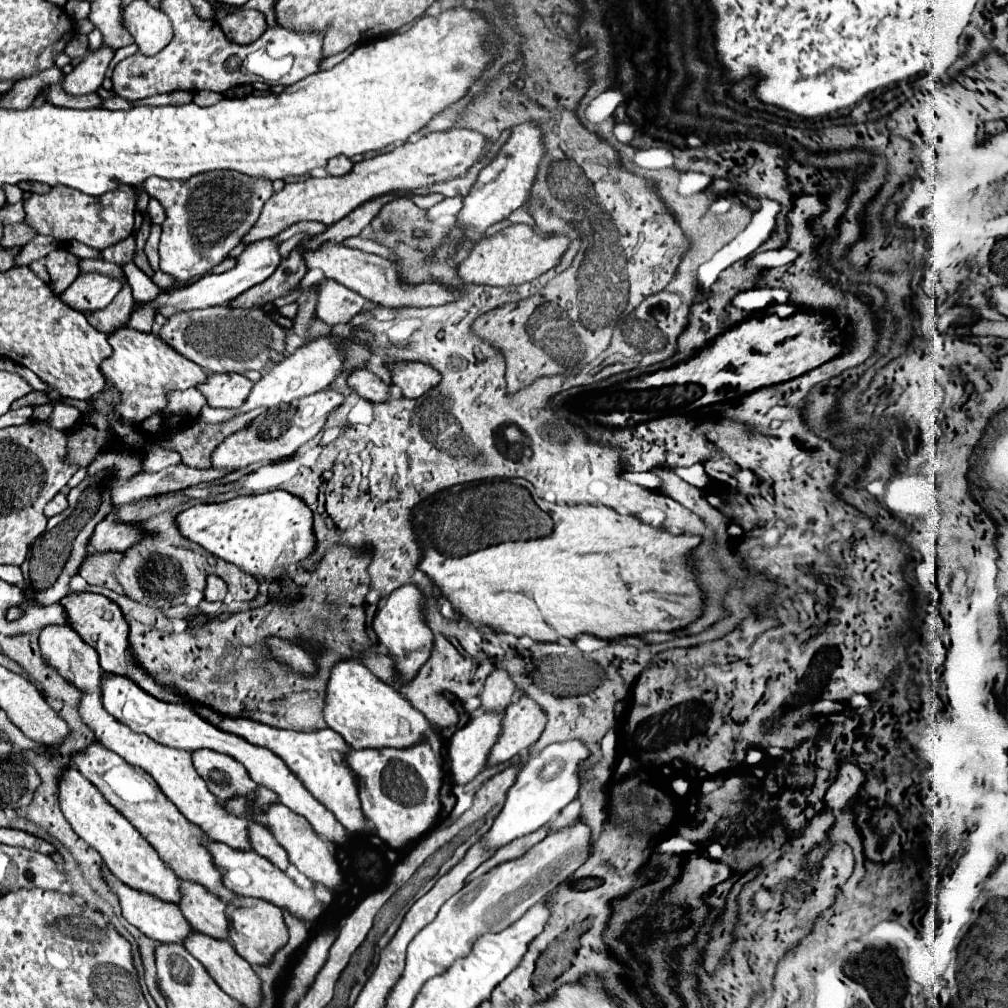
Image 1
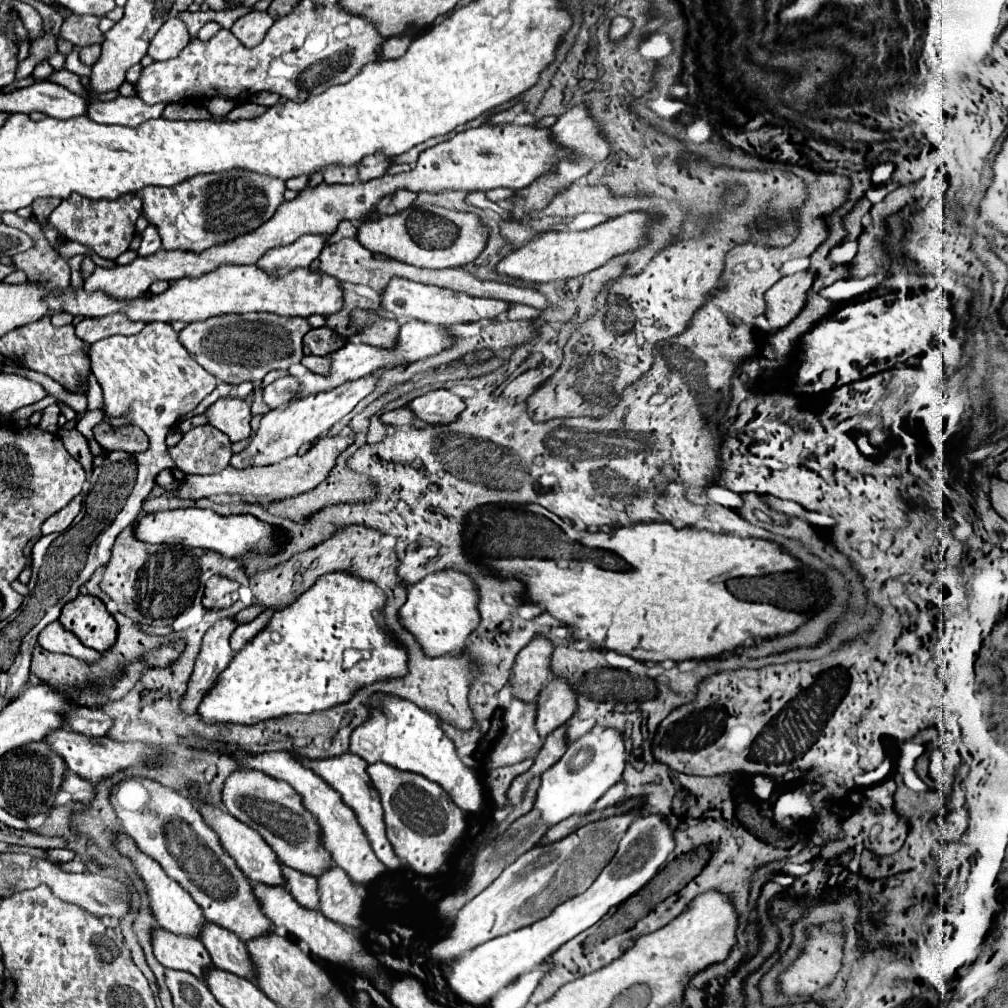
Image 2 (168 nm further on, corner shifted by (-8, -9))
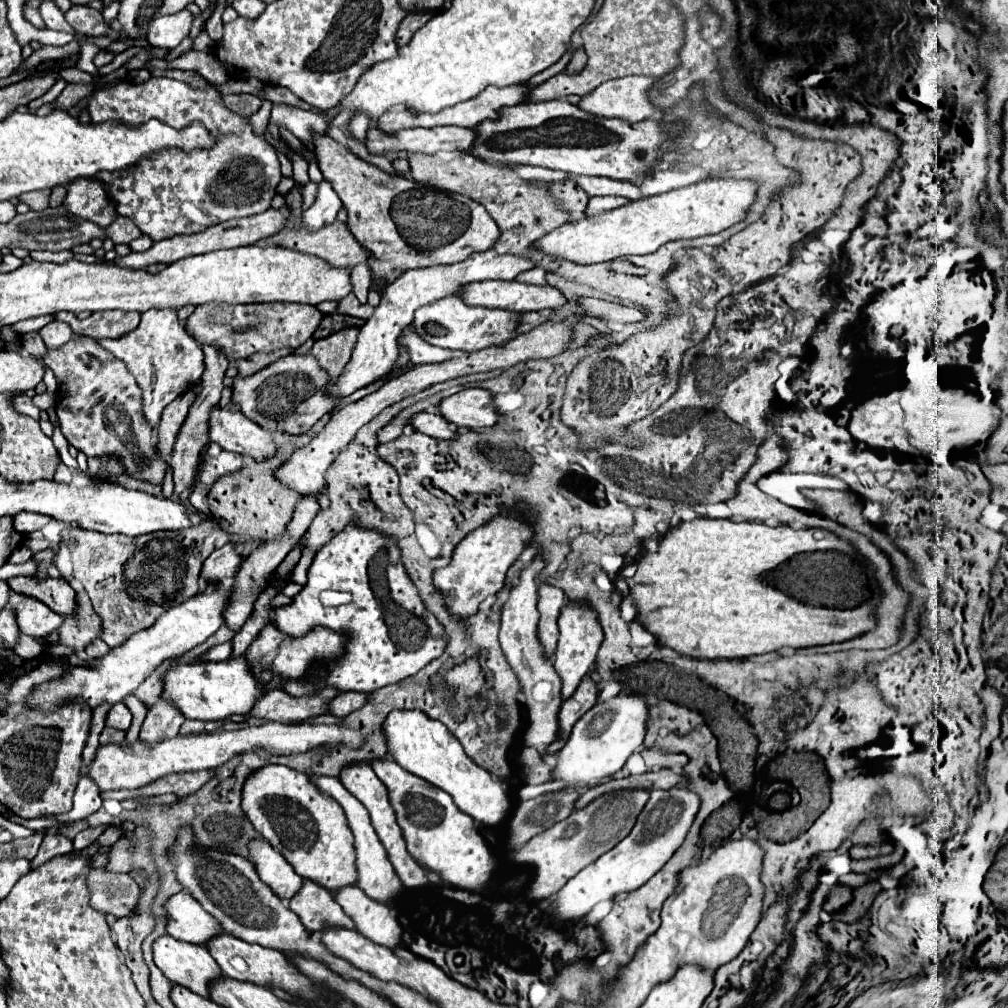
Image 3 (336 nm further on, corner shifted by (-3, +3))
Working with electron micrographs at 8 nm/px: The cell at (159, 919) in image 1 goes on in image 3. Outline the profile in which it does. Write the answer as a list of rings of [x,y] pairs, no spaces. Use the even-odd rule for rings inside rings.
[[[161,936],[155,944],[153,944],[153,958],[157,968],[173,982],[179,986],[189,988],[191,992],[203,996],[203,998],[211,998],[209,996],[209,986],[219,980],[223,976],[221,968],[217,966],[217,962],[213,960],[213,956],[209,954],[209,950],[205,946],[195,946],[195,944],[185,944],[181,940],[173,940],[171,936]]]

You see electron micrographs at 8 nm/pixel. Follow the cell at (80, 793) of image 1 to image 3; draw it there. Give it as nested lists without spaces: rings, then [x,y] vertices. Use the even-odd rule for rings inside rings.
[[[187,892],[175,894],[167,902],[167,912],[171,918],[167,924],[167,934],[175,940],[205,946],[211,938],[225,932],[221,924]]]

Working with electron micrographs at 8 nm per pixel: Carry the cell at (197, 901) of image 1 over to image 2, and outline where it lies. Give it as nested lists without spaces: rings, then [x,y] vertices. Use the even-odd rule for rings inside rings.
[[[204,922],[200,928],[200,940],[210,952],[214,966],[230,970],[242,978],[254,978],[246,944],[234,932],[220,928],[214,922]]]

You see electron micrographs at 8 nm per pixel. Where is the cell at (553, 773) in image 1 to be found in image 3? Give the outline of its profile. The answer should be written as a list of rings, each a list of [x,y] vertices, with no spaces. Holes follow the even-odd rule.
[[[619,694],[607,702],[595,704],[581,720],[573,726],[569,742],[555,756],[553,776],[577,786],[595,786],[603,778],[613,776],[623,768],[627,758],[641,748],[649,722],[649,704],[639,694]]]

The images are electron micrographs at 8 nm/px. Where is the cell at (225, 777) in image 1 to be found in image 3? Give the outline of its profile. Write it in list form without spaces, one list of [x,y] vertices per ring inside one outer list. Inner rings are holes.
[[[267,764],[245,782],[243,810],[257,832],[277,848],[305,880],[323,886],[331,894],[357,884],[353,832],[347,826],[345,812],[331,796],[321,792],[307,774],[287,766]]]

